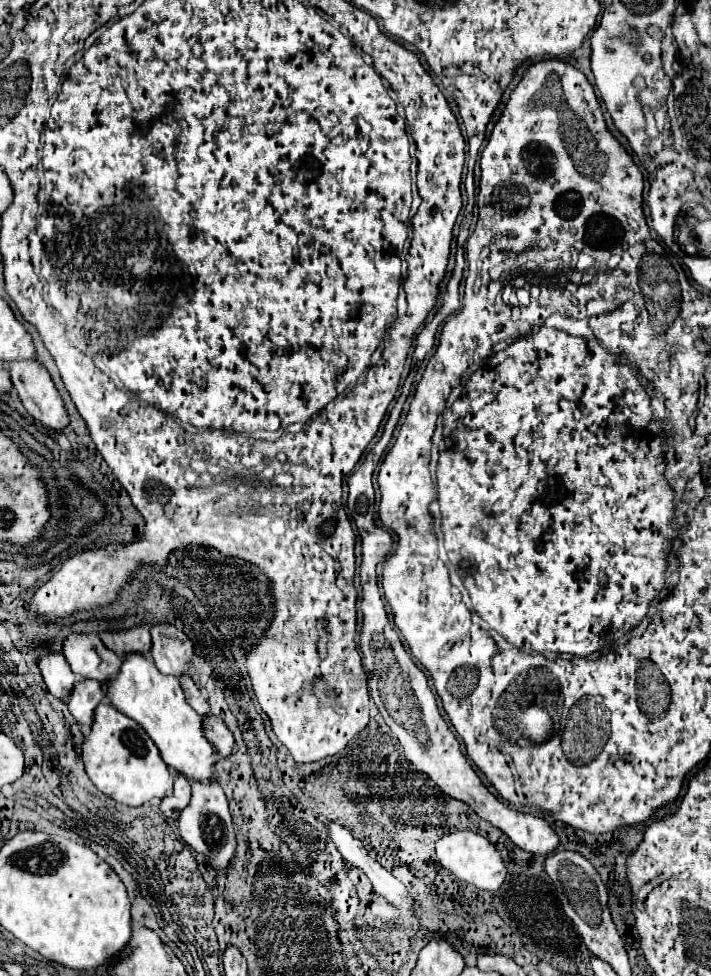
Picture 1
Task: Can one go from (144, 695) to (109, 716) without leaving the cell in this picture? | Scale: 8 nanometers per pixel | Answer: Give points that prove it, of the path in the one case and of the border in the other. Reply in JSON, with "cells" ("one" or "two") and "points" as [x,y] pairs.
{"cells":"two","points":[[106,702],[123,715],[126,715],[126,718],[133,719],[151,738]]}

